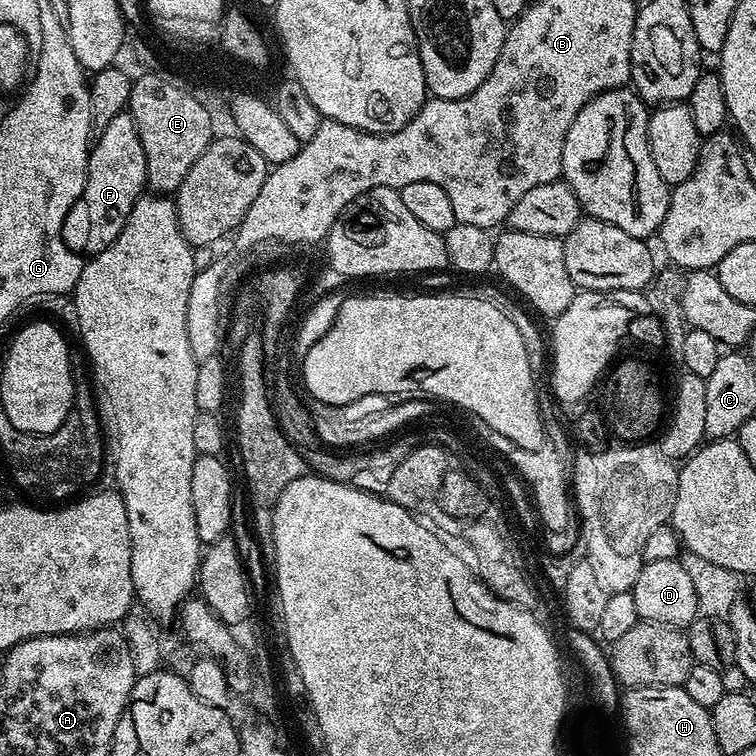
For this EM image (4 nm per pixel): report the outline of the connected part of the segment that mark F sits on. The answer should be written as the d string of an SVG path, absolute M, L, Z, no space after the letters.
M122 111L95 137L88 154L88 173L82 197L82 209L88 215L88 244L92 250L105 248L126 226L130 210L145 191L146 154L142 150L142 138L134 126L134 118Z

